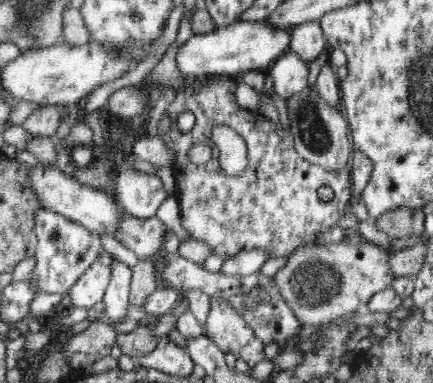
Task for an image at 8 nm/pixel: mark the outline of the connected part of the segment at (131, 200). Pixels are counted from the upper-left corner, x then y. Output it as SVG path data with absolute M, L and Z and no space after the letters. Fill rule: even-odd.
M122 170L116 176L114 197L129 215L141 219L154 217L166 196L164 183L157 174Z

